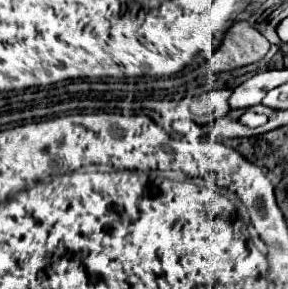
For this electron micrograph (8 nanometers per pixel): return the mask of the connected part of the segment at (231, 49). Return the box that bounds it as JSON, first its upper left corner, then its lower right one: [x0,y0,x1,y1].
[209,21,269,71]

